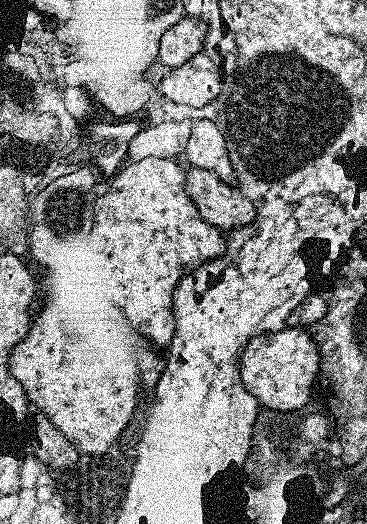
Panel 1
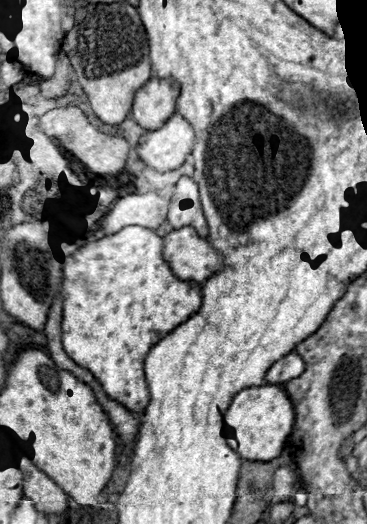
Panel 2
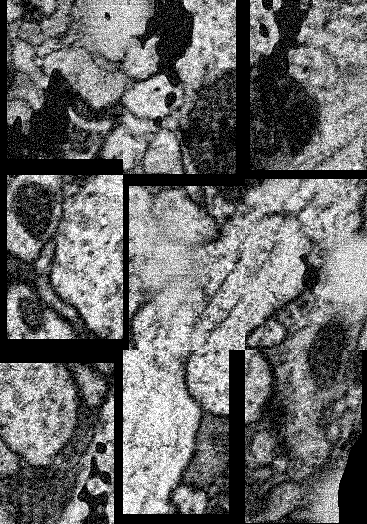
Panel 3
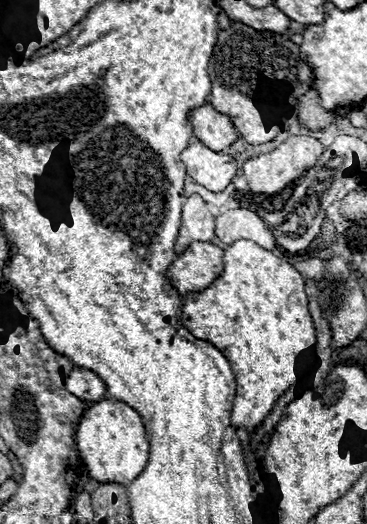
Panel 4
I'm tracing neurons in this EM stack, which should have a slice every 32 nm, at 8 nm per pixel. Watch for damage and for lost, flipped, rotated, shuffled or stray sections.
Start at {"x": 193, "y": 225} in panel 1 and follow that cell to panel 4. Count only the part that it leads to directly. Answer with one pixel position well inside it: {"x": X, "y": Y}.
{"x": 256, "y": 315}

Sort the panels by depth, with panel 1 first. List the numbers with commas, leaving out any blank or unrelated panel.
1, 3, 2, 4

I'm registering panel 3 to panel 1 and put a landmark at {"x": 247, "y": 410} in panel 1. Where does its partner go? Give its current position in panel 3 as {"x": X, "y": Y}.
{"x": 189, "y": 414}

